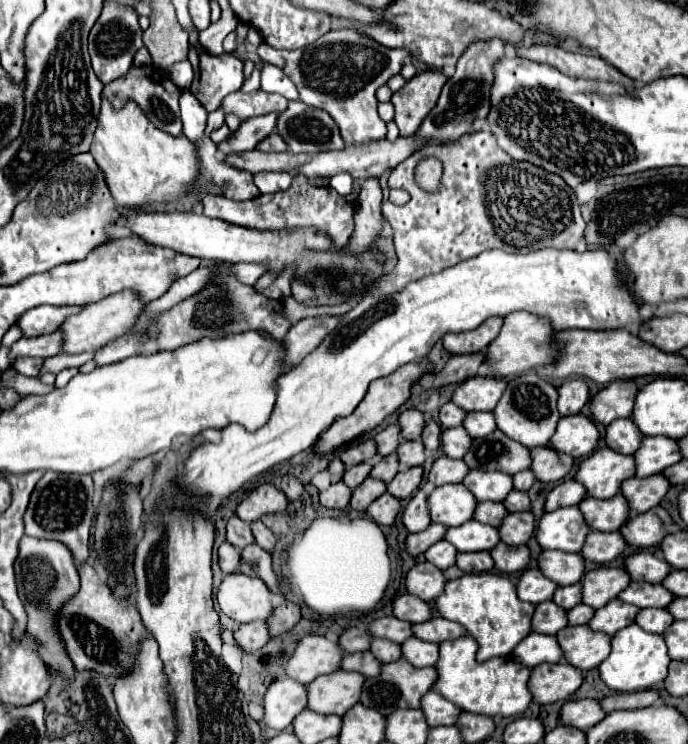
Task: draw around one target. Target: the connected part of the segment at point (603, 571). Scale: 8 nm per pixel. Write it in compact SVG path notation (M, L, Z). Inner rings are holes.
M598 567L582 577L582 603L598 609L608 601L616 599L622 589L630 583L630 577L624 569L616 567Z

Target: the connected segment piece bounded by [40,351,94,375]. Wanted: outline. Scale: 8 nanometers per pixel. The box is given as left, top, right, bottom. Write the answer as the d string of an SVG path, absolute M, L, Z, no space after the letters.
M92 351L80 353L80 355L68 355L68 353L54 355L54 357L50 357L50 359L44 359L44 365L42 365L42 369L40 369L40 375L44 375L46 371L50 371L50 373L60 373L60 371L66 369L66 367L80 367L80 365L88 363L92 357L94 357Z

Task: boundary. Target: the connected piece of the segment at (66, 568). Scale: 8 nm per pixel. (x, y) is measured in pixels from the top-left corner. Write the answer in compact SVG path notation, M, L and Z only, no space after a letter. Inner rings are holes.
M24 535L18 545L20 553L14 563L16 571L16 585L18 585L18 597L22 599L26 613L28 613L28 633L40 641L40 655L50 667L54 675L60 675L64 679L70 679L74 675L74 663L64 651L64 645L56 631L56 617L62 609L62 603L70 599L80 585L78 571L74 565L74 557L70 549L60 541L48 541L48 539L36 539Z

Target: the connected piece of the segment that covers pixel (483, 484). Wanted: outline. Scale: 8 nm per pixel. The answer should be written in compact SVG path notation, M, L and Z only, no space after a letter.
M470 469L462 485L472 491L476 501L504 501L506 493L512 491L512 477L506 473Z

